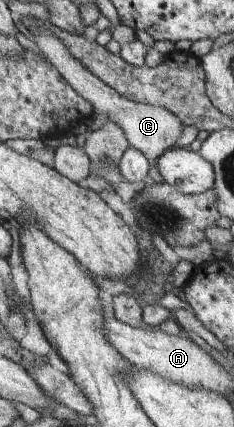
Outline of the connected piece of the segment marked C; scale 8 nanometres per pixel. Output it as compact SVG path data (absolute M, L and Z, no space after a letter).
M32 29L30 32L34 35L34 42L39 46L42 54L50 60L52 66L63 76L63 79L92 105L93 112L96 115L102 114L102 116L106 116L110 121L116 123L123 130L129 146L141 150L151 164L156 164L157 158L165 150L176 146L176 142L182 136L184 121L172 111L166 110L166 107L150 106L148 103L128 100L118 94L115 88L108 86L85 66L82 66L82 63L68 52L62 41L50 31Z

